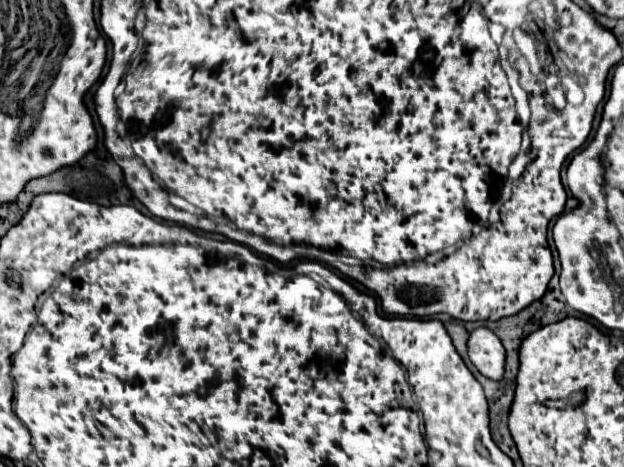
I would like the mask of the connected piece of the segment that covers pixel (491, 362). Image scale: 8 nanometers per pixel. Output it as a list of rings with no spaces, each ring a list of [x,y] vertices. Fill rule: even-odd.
[[[476,328],[468,340],[468,356],[482,376],[490,380],[502,380],[506,350],[500,338],[488,328]]]

